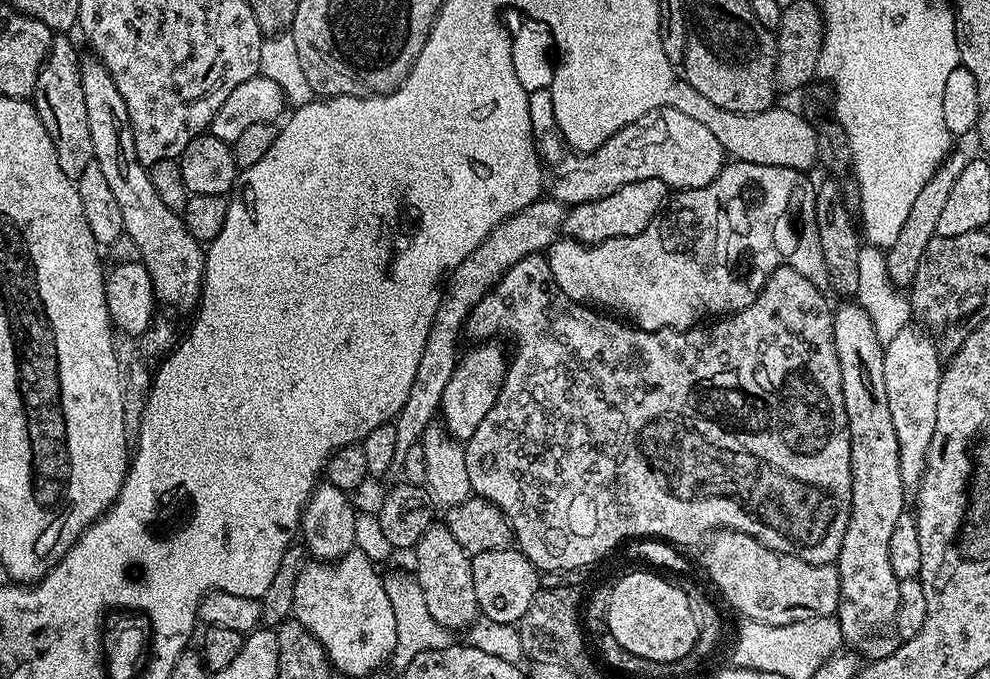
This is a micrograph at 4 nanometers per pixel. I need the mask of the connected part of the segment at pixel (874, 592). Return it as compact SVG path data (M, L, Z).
M840 302L832 314L834 346L840 359L842 374L842 398L846 406L846 418L850 426L850 466L852 467L852 513L842 538L842 550L834 562L840 579L840 606L838 619L843 643L855 650L865 661L875 662L894 654L901 644L898 634L898 586L900 580L894 578L890 566L890 537L898 518L906 510L902 482L902 470L898 464L898 434L894 431L894 418L890 418L890 402L886 398L886 378L882 378L884 345L878 334L874 334L874 322L861 304Z

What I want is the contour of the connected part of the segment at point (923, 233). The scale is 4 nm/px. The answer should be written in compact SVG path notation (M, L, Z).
M949 151L948 157L938 166L938 170L922 186L918 198L910 205L910 214L902 230L898 230L898 239L886 249L886 266L890 270L890 278L896 283L896 287L904 290L914 282L914 274L918 274L918 262L922 262L922 254L926 254L926 246L936 237L936 224L940 220L942 210L946 207L946 201L950 195L954 182L958 182L958 174L966 170L970 156L969 153Z

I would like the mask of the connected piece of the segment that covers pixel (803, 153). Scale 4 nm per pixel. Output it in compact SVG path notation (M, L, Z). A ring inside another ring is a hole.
M773 106L761 112L727 112L718 109L712 118L704 123L706 130L722 142L725 153L733 161L757 163L758 166L789 167L807 173L817 167L818 143L814 127L803 111Z

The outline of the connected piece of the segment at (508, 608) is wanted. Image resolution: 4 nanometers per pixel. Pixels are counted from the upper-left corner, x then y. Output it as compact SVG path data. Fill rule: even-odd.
M515 546L477 552L471 559L479 615L490 622L519 625L526 610L530 610L536 593L541 591L541 573L532 565L530 558L523 556Z

